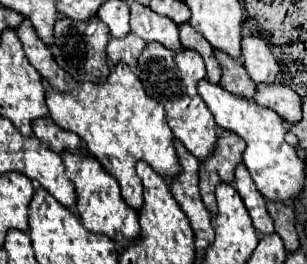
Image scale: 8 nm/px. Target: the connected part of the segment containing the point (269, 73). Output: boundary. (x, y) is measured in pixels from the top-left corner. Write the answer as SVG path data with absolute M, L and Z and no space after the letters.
M255 35L243 37L241 61L243 61L249 77L255 83L271 83L277 79L279 65L265 39L255 37Z

